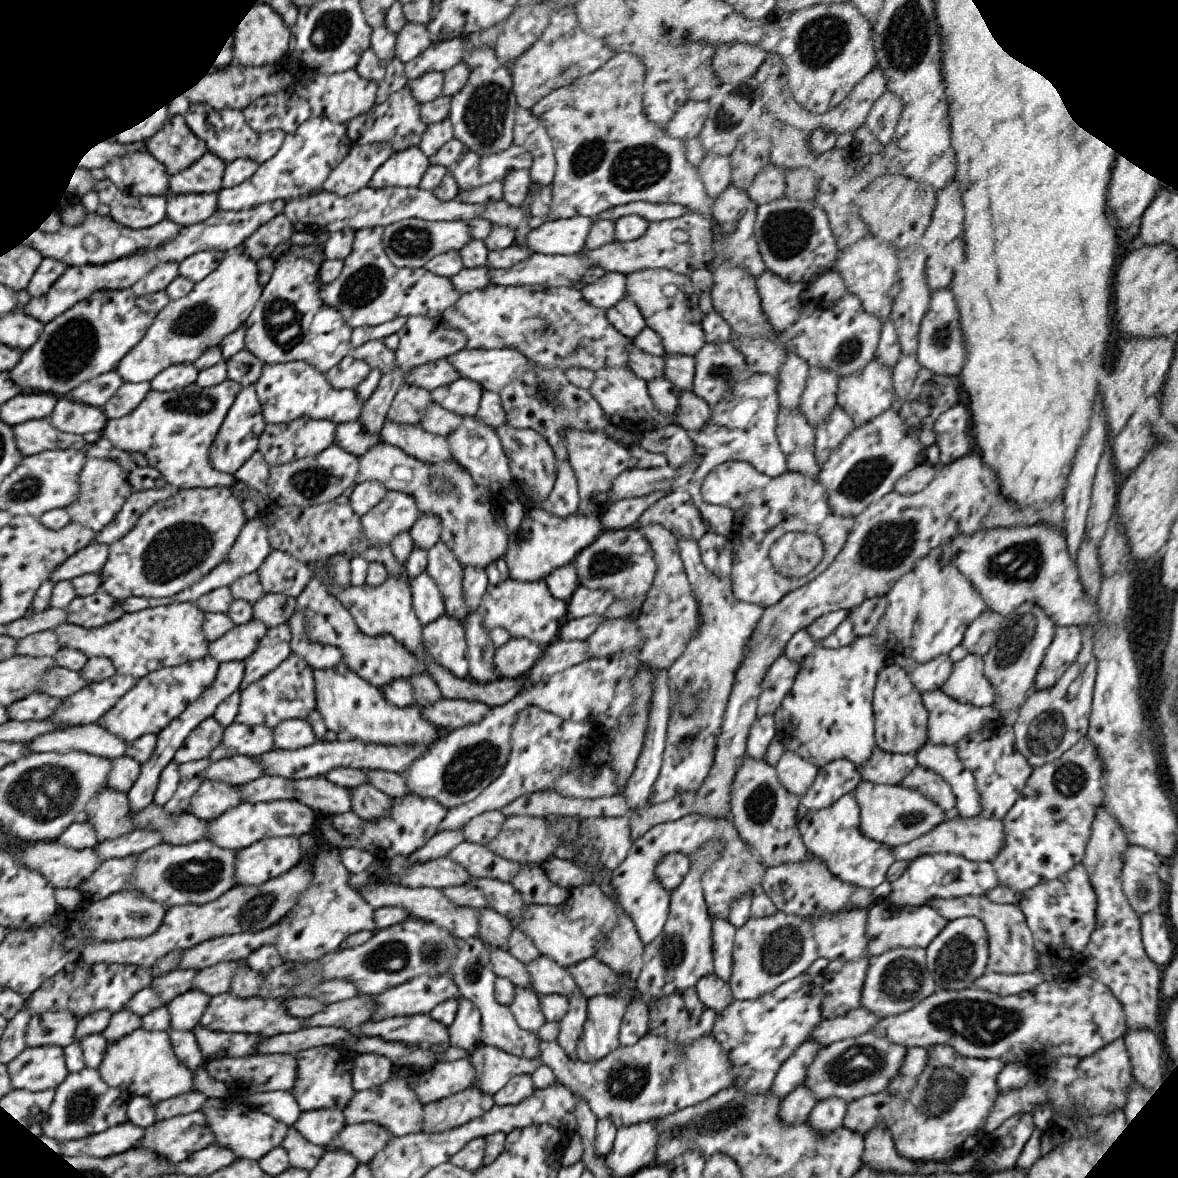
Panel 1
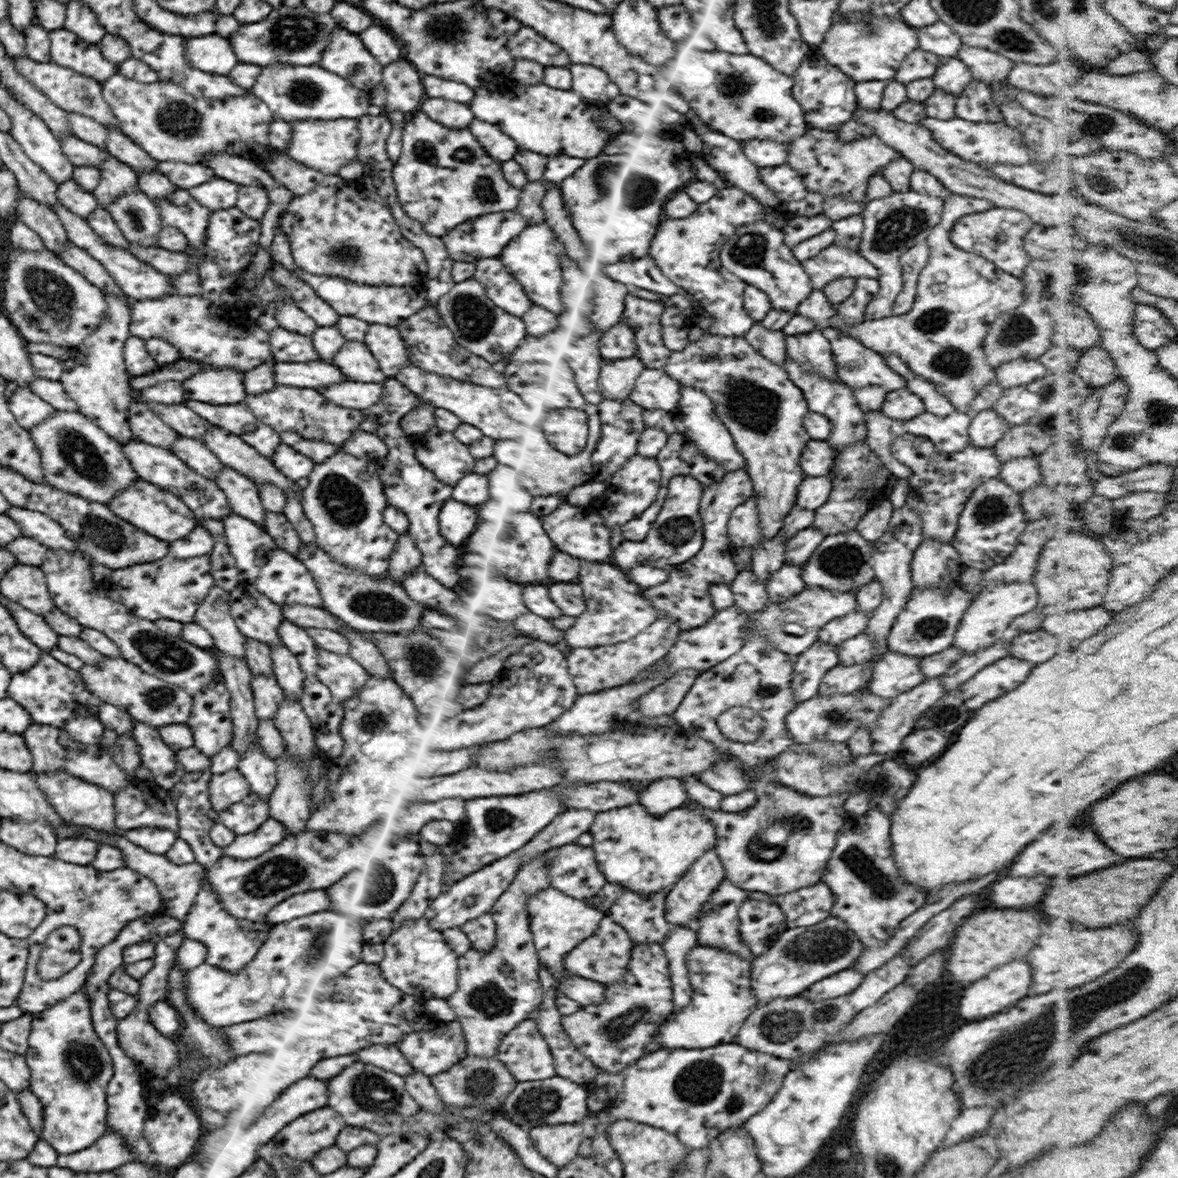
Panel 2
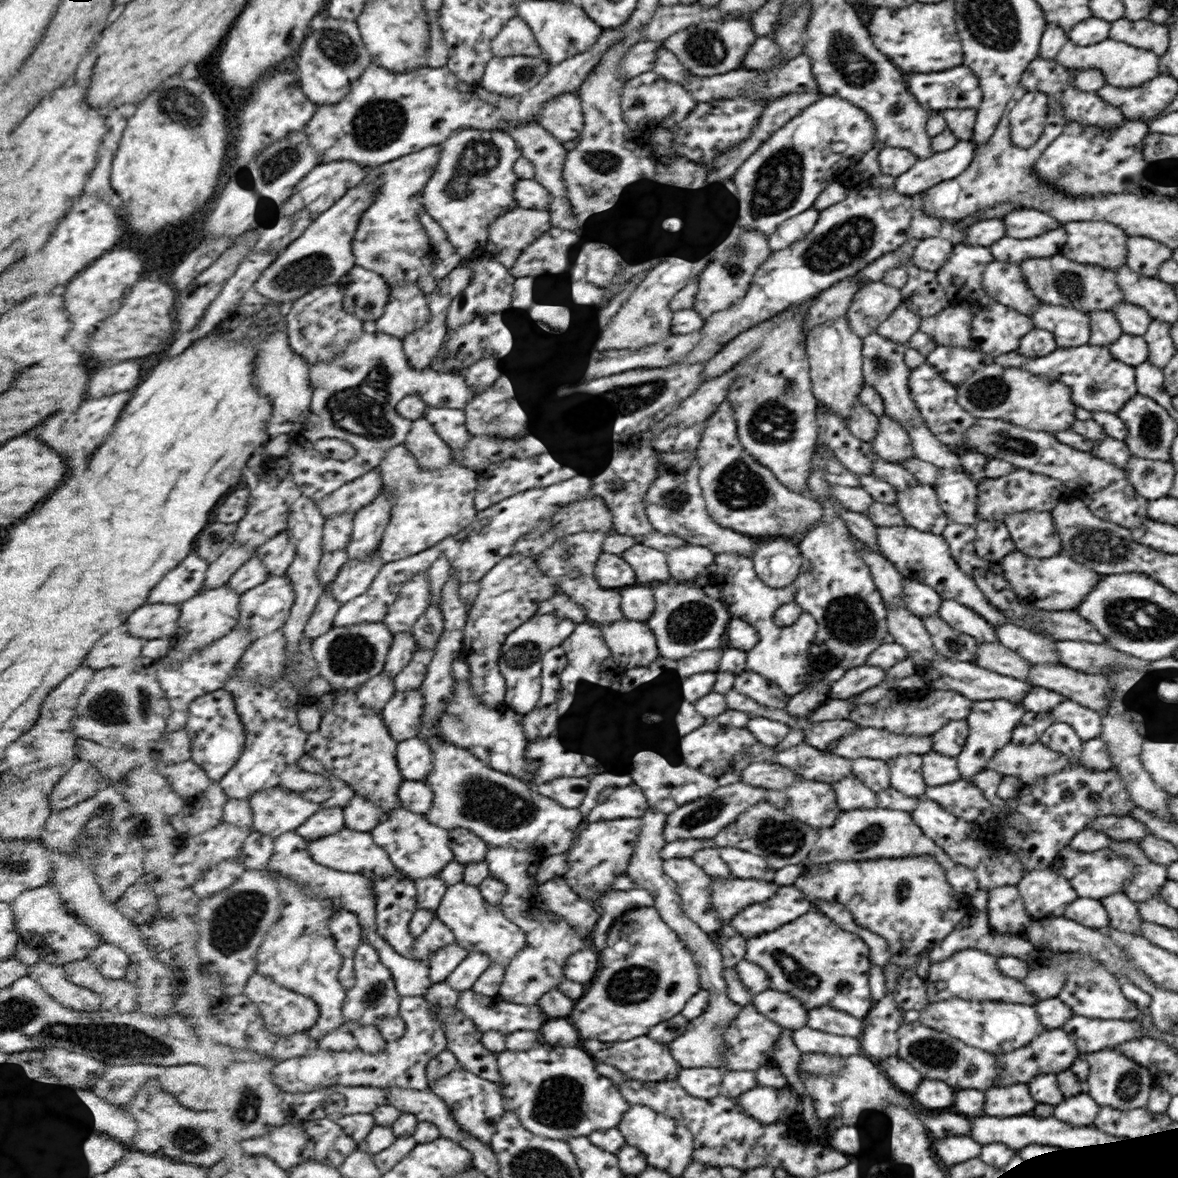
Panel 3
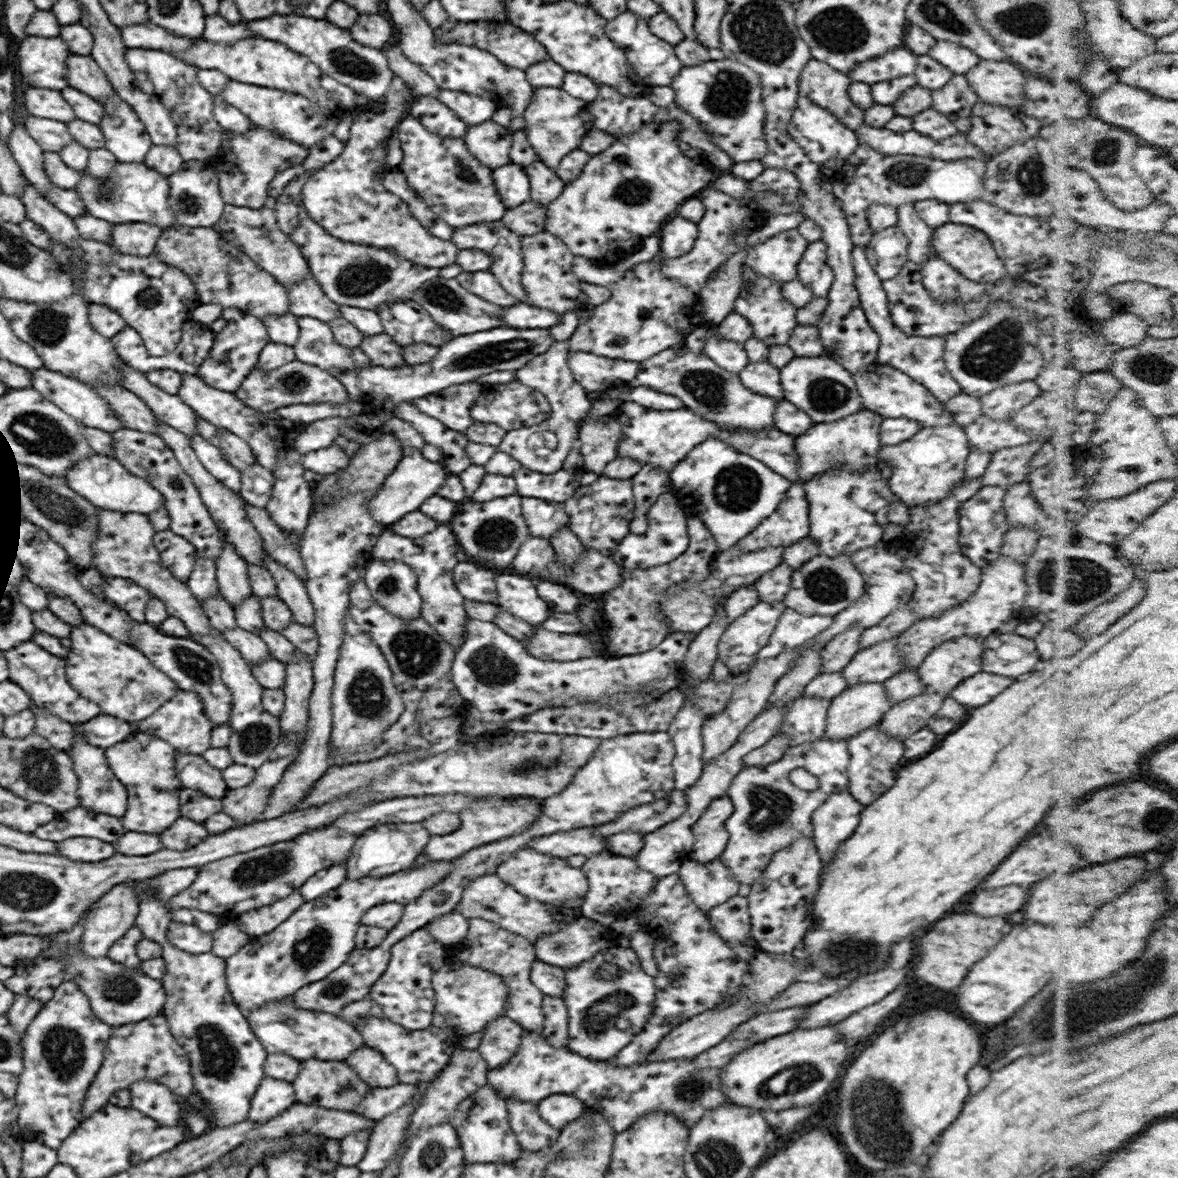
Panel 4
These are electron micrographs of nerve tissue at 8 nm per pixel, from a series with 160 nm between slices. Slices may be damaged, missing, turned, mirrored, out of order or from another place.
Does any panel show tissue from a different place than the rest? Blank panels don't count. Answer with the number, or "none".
none

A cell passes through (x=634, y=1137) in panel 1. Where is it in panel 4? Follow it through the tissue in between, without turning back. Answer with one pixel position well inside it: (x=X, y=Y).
(x=318, y=939)

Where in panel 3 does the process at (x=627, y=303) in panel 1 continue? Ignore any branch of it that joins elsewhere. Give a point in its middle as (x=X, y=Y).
(x=413, y=761)

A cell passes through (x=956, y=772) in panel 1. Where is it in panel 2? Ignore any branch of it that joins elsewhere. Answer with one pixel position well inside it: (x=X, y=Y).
(x=681, y=939)

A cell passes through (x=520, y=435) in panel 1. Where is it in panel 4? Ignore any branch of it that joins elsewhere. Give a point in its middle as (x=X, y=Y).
(x=601, y=515)

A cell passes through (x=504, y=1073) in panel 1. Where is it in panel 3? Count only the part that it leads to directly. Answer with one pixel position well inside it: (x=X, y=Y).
(x=1004, y=282)

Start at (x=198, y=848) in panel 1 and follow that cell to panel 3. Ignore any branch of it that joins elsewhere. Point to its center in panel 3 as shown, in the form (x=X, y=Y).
(x=1137, y=615)

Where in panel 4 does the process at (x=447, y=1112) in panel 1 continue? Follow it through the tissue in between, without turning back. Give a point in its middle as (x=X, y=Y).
(x=29, y=767)

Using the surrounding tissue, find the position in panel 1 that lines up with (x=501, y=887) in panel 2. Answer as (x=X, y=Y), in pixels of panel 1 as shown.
(x=756, y=852)

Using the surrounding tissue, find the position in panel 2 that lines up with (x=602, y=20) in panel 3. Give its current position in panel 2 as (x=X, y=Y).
(x=454, y=1136)

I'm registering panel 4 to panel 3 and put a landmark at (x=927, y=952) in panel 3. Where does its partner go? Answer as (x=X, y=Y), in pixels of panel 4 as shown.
(x=339, y=161)

